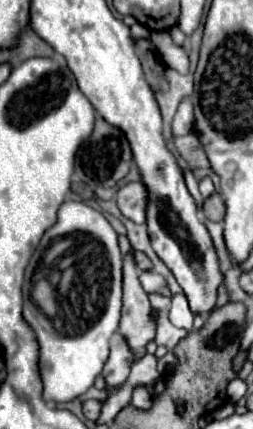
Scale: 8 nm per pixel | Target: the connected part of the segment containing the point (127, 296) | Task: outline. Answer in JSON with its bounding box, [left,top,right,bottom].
[120,255,156,361]

